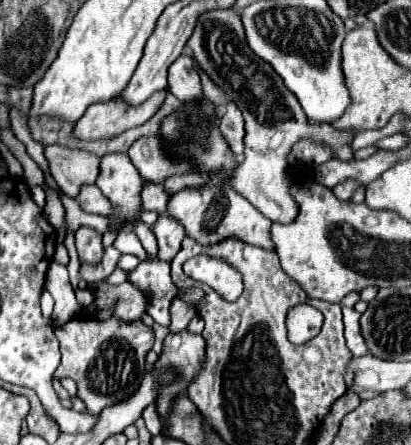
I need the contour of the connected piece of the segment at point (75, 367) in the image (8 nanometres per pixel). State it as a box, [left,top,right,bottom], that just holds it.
[53,318,153,414]

